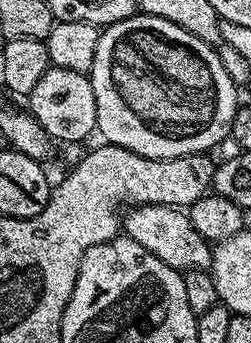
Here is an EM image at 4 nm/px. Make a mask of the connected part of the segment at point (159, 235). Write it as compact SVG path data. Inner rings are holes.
M141 203L133 206L129 211L132 212L129 215L125 214L122 219L123 234L129 239L138 241L138 245L142 245L142 249L154 253L154 257L158 257L158 261L166 261L166 265L170 265L181 273L185 271L208 271L211 268L212 247L208 240L202 237L202 233L198 233L198 229L194 229L194 225L190 225L190 217L181 208Z

